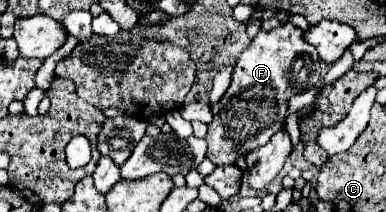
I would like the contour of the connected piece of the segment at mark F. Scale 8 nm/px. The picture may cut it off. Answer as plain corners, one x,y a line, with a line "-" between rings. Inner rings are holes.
282,23
272,31
260,31
248,51
238,57
232,83
216,105
218,115
214,115
206,133
206,157
214,165
234,165
236,155
246,155
264,145
284,127
288,99
320,85
320,65
322,61
316,55
316,47
304,39
304,31
296,25

